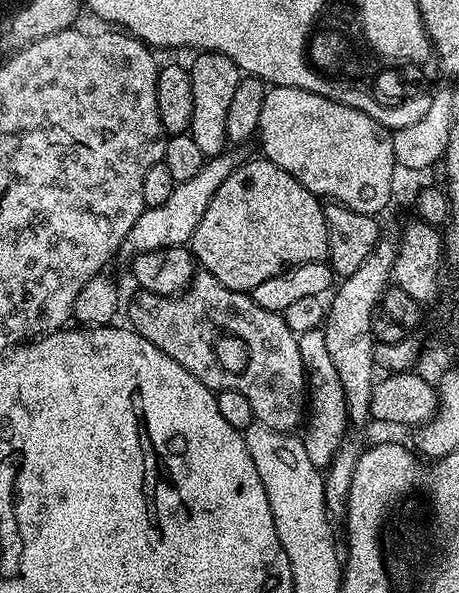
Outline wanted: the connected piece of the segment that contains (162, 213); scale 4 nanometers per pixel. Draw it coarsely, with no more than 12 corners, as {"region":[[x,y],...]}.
{"region":[[205,159],[162,206],[145,208],[124,248],[187,245],[238,159]]}

